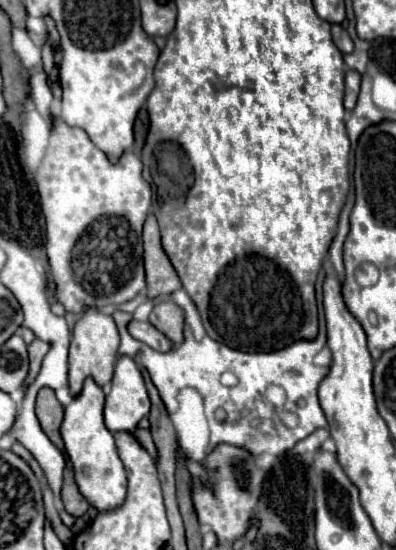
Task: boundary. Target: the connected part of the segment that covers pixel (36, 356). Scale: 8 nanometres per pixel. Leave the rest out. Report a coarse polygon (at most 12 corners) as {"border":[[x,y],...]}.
{"border":[[35,338],[29,344],[29,378],[37,376],[49,346]]}

